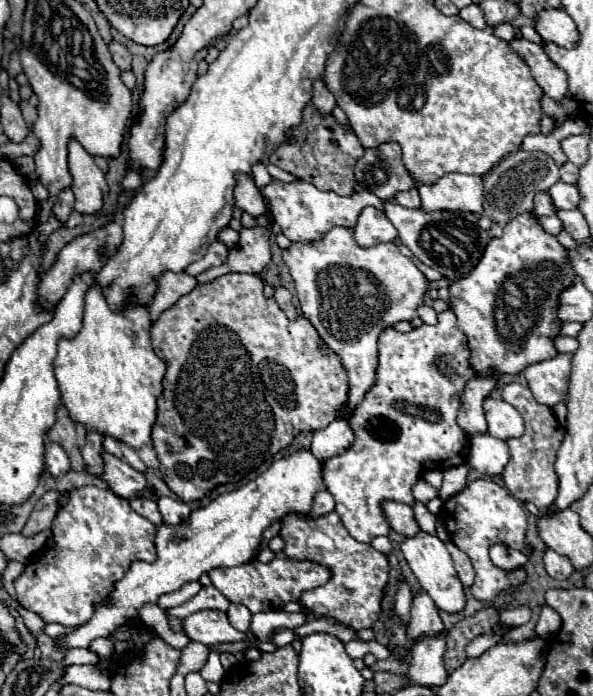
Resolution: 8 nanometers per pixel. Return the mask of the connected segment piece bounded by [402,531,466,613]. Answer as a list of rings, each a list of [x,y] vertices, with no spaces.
[[[420,531],[416,537],[410,537],[402,543],[402,553],[406,557],[406,561],[410,563],[420,587],[432,597],[432,601],[436,603],[438,609],[446,611],[446,613],[462,613],[466,607],[466,589],[460,583],[454,563],[450,559],[450,553],[446,549],[446,545],[438,539],[432,537],[424,531]]]

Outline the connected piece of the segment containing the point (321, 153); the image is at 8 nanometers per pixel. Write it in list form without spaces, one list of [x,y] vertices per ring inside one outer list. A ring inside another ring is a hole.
[[[312,103],[306,105],[304,119],[292,133],[294,133],[296,141],[292,145],[290,143],[280,145],[270,155],[270,163],[300,179],[308,179],[308,183],[312,183],[320,191],[352,195],[352,191],[356,187],[354,165],[364,155],[364,147],[360,145],[356,135],[352,131],[346,131],[342,125],[338,125],[332,115],[330,117],[320,115]]]

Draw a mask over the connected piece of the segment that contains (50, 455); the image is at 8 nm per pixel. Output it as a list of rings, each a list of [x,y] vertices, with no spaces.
[[[46,443],[46,467],[54,479],[60,475],[66,475],[70,471],[70,459],[60,445]]]

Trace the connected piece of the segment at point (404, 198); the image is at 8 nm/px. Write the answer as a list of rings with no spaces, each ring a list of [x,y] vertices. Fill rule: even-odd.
[[[416,187],[398,193],[394,199],[396,199],[396,203],[400,203],[402,207],[408,207],[408,209],[418,209],[420,207],[420,193],[418,193]]]

